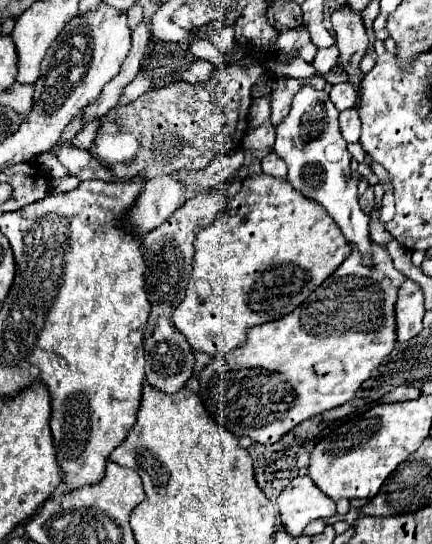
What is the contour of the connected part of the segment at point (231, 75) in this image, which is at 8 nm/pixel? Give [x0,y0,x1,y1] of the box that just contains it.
[90,55,270,179]

